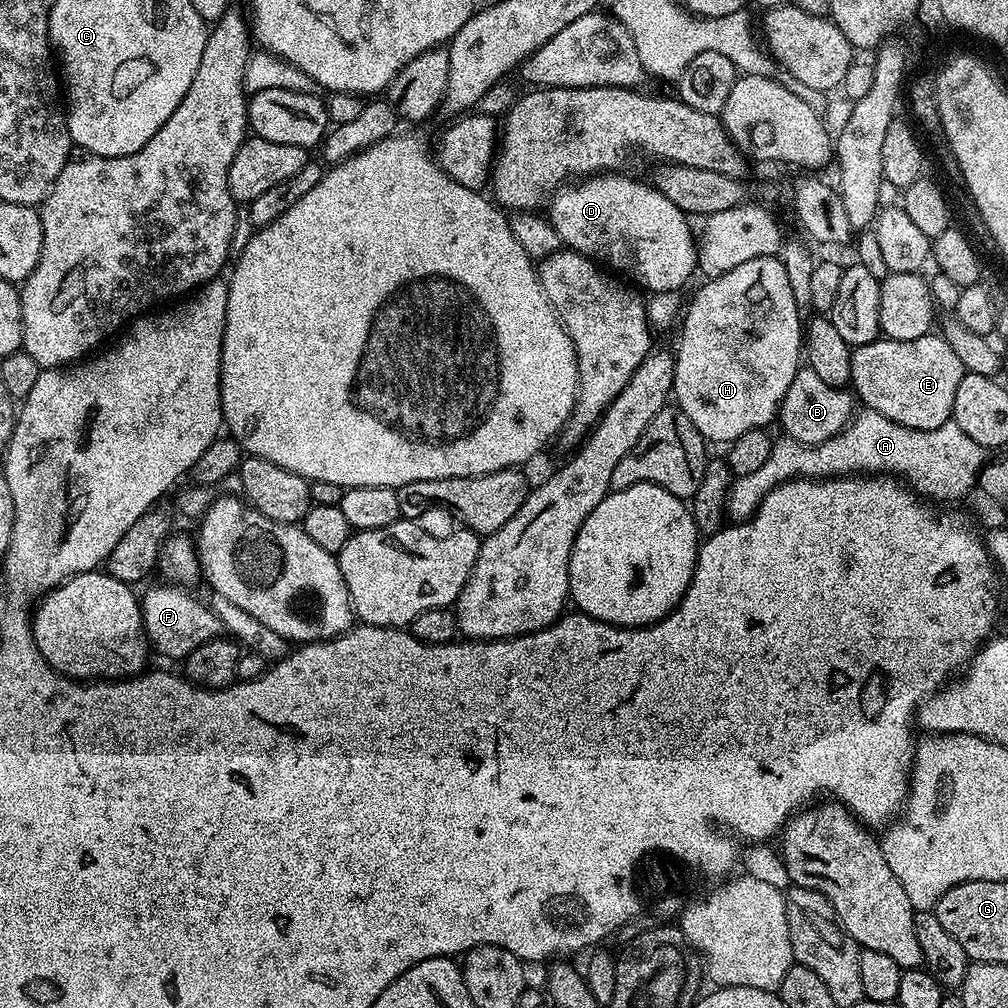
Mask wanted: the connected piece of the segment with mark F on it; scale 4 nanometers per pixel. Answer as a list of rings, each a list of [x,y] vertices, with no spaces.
[[[159,582],[153,588],[142,592],[140,611],[144,613],[144,633],[148,636],[148,643],[164,656],[176,662],[183,661],[202,642],[219,637],[222,629],[218,618],[212,613],[203,599],[195,600],[189,589],[177,586],[171,582]]]

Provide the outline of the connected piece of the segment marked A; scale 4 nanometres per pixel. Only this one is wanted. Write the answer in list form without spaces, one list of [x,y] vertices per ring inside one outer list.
[[[863,409],[859,411],[842,431],[834,438],[818,445],[806,445],[789,436],[779,435],[772,442],[770,454],[760,469],[753,473],[735,477],[729,485],[728,496],[725,500],[725,513],[735,523],[740,523],[756,512],[762,498],[780,484],[797,478],[831,478],[835,475],[853,474],[887,474],[903,478],[911,487],[923,497],[932,500],[956,500],[966,495],[977,485],[980,469],[986,462],[986,450],[969,438],[958,424],[952,419],[933,430],[914,430],[912,427],[902,426],[886,418],[877,411]]]

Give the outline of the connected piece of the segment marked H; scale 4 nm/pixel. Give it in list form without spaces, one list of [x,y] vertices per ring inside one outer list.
[[[779,255],[763,256],[762,258],[750,258],[750,262],[742,262],[742,266],[734,266],[734,270],[726,270],[726,274],[714,276],[703,281],[705,284],[696,292],[696,297],[692,301],[687,301],[686,311],[682,316],[682,325],[684,329],[680,332],[680,345],[674,348],[676,357],[676,373],[672,379],[672,390],[675,403],[694,422],[694,426],[705,441],[724,440],[731,442],[738,439],[746,430],[755,428],[767,429],[768,423],[777,419],[780,403],[790,390],[790,382],[794,382],[796,371],[802,366],[802,321],[798,316],[798,309],[795,306],[793,291],[790,288],[789,277],[786,275],[786,267],[780,260]]]

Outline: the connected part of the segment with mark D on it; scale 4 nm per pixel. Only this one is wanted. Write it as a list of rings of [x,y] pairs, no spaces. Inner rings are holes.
[[[597,174],[579,182],[565,183],[552,193],[546,219],[554,226],[565,249],[580,252],[609,269],[617,268],[612,269],[617,273],[625,272],[629,281],[637,280],[632,282],[641,289],[648,288],[649,293],[679,293],[680,287],[691,278],[692,271],[695,273],[698,268],[698,240],[692,237],[689,217],[651,183],[643,184],[640,180],[620,175],[624,174]]]

